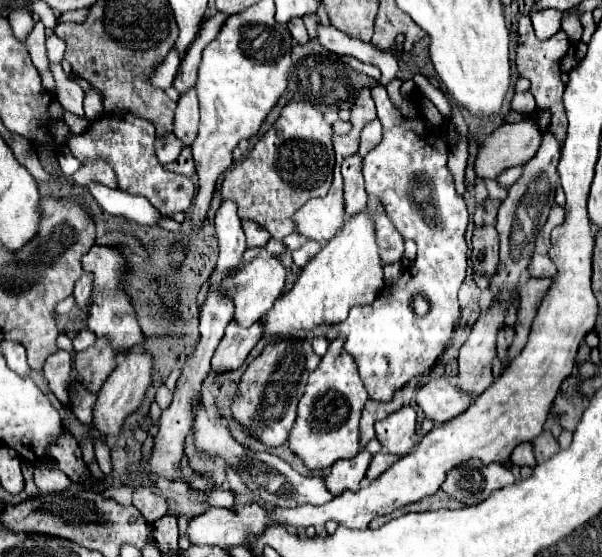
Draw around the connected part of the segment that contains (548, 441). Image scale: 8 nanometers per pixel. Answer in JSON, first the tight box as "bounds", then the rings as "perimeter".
{"bounds":[532,430,558,462],"perimeter":[[[544,430],[540,436],[536,436],[532,440],[532,446],[534,446],[534,456],[536,456],[536,462],[542,462],[546,460],[548,456],[552,456],[554,452],[558,452],[558,444],[552,436],[552,432]]]}

